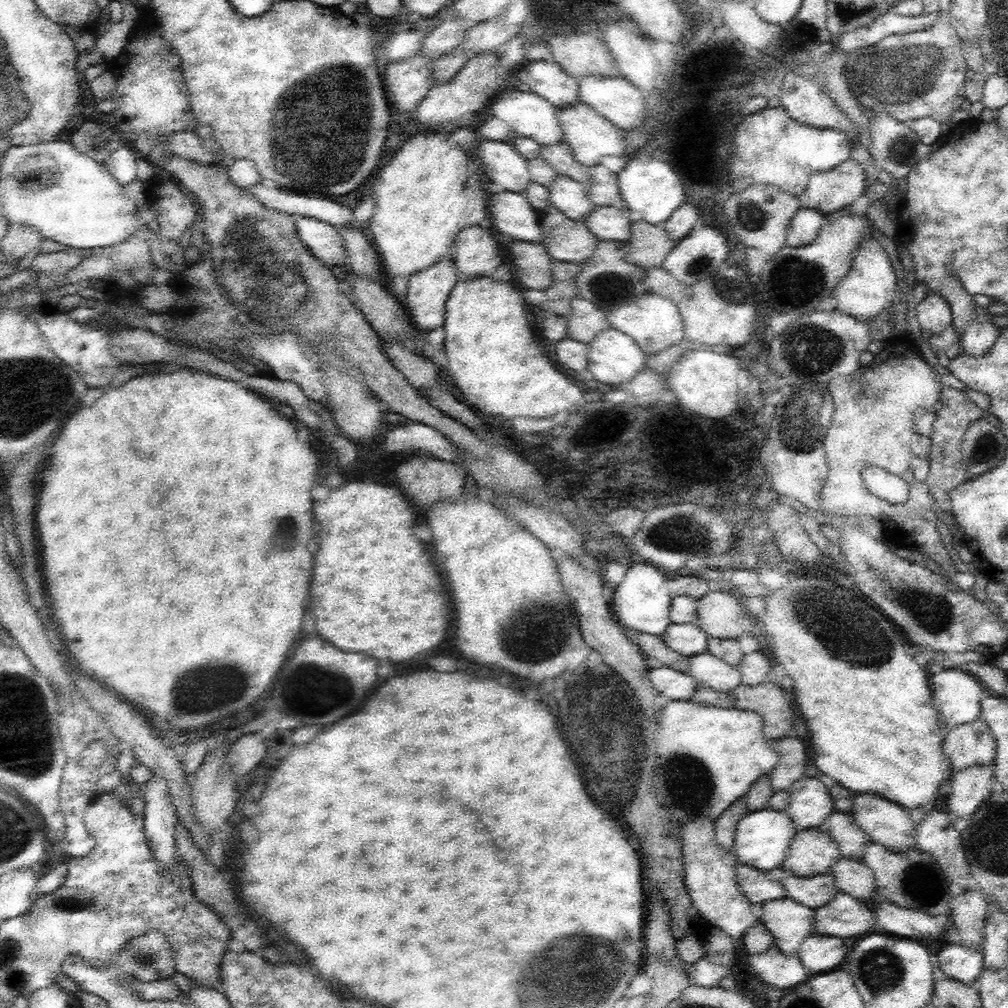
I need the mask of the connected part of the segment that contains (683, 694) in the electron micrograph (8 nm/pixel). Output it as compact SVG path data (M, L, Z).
M656 668L650 672L650 682L654 690L660 694L662 702L678 702L690 700L696 694L698 682L688 676L688 672L680 672L674 668Z

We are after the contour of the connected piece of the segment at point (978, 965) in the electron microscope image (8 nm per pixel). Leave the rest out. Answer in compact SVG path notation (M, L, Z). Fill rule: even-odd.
M954 938L946 940L942 944L942 950L936 950L936 954L940 970L946 974L946 978L962 982L966 986L972 986L984 970L984 952L970 950Z

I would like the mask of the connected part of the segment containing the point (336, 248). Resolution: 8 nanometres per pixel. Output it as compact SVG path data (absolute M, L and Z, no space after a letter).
M300 218L296 232L300 240L308 246L312 256L324 266L334 268L346 264L348 252L340 228L320 222L316 218Z

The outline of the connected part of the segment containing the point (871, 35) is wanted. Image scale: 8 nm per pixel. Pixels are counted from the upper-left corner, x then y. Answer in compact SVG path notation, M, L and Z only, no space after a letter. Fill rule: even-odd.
M888 10L888 14L882 14L868 26L842 28L838 48L842 48L846 54L852 54L856 50L876 46L878 42L882 42L884 38L894 36L894 34L910 34L910 32L926 30L926 28L934 26L938 22L938 18L940 18L940 12L920 14L920 16L900 16L900 14L892 14Z

